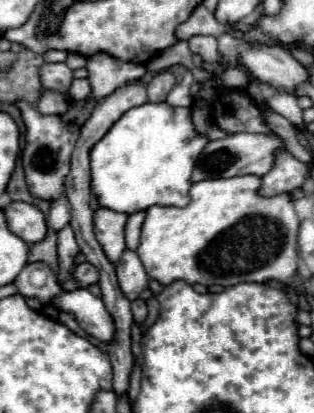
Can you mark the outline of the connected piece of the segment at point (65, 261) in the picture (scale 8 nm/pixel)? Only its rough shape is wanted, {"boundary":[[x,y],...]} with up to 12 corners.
{"boundary":[[71,226],[57,232],[57,260],[69,270],[79,254]]}

